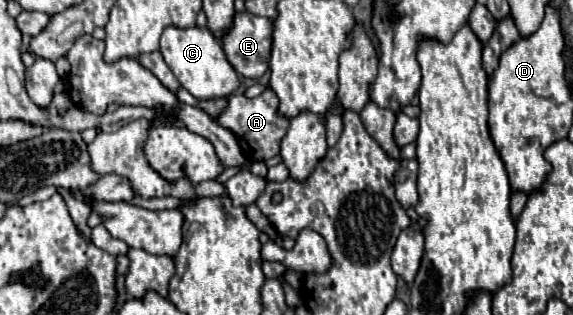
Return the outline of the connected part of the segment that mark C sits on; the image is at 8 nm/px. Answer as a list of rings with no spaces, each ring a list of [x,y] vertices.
[[[168,27],[160,39],[160,53],[164,55],[166,65],[172,69],[180,85],[190,91],[196,99],[218,99],[228,97],[240,85],[238,73],[228,63],[226,53],[220,41],[204,27],[190,27],[190,29],[174,29]]]

